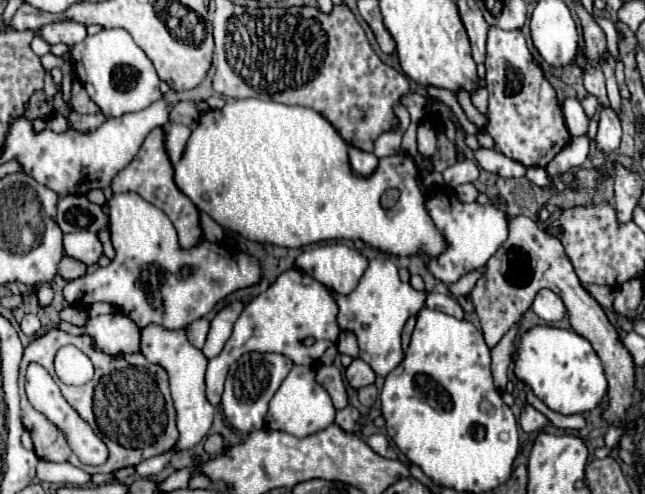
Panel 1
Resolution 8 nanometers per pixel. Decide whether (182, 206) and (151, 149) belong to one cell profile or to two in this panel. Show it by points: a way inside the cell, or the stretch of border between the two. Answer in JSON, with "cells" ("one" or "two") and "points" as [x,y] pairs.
{"cells":"one","points":[[162,178]]}

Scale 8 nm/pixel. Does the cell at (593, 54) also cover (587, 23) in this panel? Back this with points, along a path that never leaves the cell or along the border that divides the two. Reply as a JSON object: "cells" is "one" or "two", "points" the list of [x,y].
{"cells":"one","points":[[588,39]]}

